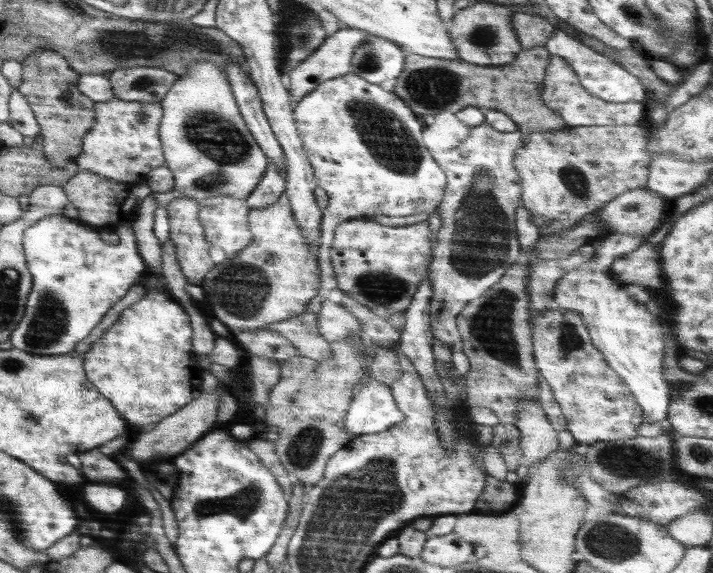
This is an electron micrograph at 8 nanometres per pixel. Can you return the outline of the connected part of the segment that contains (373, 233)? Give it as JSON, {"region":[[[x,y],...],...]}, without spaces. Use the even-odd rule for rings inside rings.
{"region":[[[370,218],[348,219],[338,224],[328,251],[337,287],[384,320],[405,313],[427,276],[434,248],[430,234],[426,220],[399,228],[382,226]]]}

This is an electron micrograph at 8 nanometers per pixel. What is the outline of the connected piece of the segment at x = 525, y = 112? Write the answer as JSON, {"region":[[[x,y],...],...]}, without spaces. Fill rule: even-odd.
{"region":[[[545,46],[520,49],[514,61],[504,65],[472,64],[462,59],[407,55],[394,92],[421,118],[428,114],[456,114],[466,106],[502,110],[516,122],[518,132],[558,130],[568,126],[560,114],[544,104],[538,84],[542,83],[551,54]]]}

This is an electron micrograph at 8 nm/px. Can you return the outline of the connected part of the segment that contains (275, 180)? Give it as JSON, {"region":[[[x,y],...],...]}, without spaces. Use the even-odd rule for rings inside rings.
{"region":[[[270,163],[261,184],[245,200],[248,211],[273,206],[285,192],[285,180],[278,175],[277,169]]]}

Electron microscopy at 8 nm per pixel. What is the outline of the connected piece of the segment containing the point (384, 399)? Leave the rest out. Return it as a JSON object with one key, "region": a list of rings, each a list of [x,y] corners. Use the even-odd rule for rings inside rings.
{"region":[[[363,378],[354,391],[352,402],[344,415],[344,428],[349,440],[362,434],[374,434],[404,421],[391,387],[376,379]]]}

